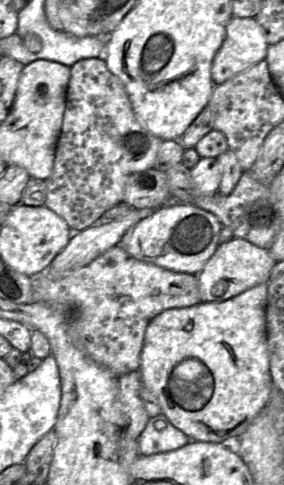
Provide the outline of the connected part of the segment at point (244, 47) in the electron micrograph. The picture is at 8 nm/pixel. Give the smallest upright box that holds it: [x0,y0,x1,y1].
[211,17,268,85]

